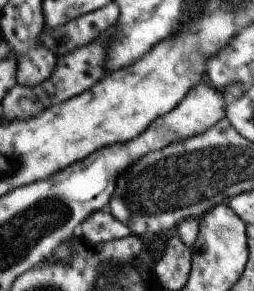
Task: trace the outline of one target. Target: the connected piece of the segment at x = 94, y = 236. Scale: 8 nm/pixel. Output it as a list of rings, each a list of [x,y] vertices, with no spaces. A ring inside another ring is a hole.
[[[107,208],[92,214],[81,224],[79,232],[93,244],[119,240],[132,235],[131,228],[117,220]]]

